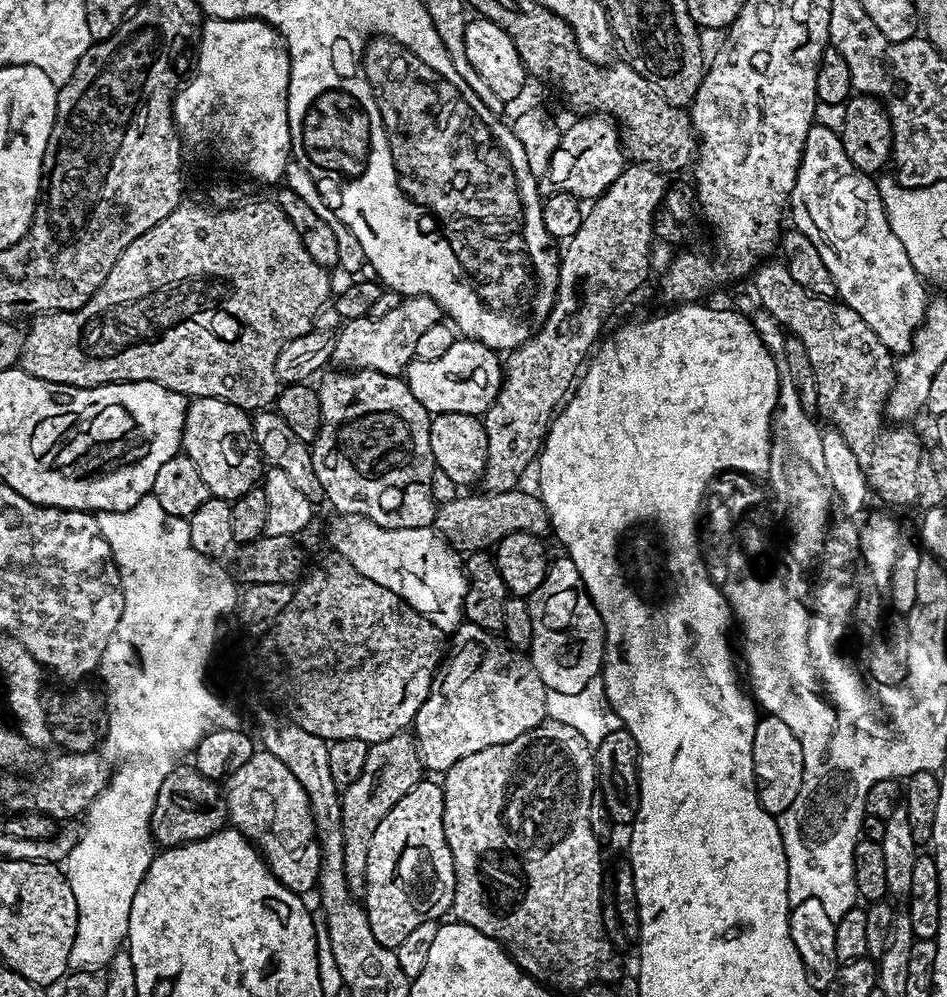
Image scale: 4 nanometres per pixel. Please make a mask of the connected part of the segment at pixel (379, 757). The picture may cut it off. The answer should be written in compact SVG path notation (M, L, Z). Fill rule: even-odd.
M401 734L394 738L386 738L382 742L371 745L366 754L366 766L362 766L362 774L354 778L349 788L343 789L340 798L342 810L342 866L348 890L353 894L364 891L366 882L366 862L370 858L370 841L374 838L374 830L378 830L378 822L390 814L390 810L412 787L422 778L420 755L416 753L416 742L411 735Z

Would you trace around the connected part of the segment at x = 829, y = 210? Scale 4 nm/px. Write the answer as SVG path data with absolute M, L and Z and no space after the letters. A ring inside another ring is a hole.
M813 123L804 153L800 156L798 178L794 182L790 201L790 220L791 216L794 227L806 234L806 238L814 242L818 254L822 254L822 262L826 262L826 270L830 270L830 278L834 278L836 296L842 303L850 306L850 310L854 310L854 314L858 314L862 322L866 322L866 326L882 338L889 352L903 354L909 351L912 337L924 320L930 295L924 289L925 281L914 270L902 242L898 242L898 236L890 230L877 181L869 173L858 170L854 162L846 158L837 129Z

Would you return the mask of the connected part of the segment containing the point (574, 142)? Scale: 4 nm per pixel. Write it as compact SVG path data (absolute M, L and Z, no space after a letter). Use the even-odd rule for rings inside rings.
M586 114L576 120L561 133L542 186L551 193L569 191L576 199L593 200L613 184L624 167L627 167L628 159L619 127L611 117Z

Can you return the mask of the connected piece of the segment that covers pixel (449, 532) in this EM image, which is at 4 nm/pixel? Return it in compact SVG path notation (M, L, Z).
M513 490L510 492L487 492L480 496L457 494L453 501L439 505L434 521L435 531L452 548L461 554L495 549L496 545L515 532L543 537L549 531L548 512L539 495Z

